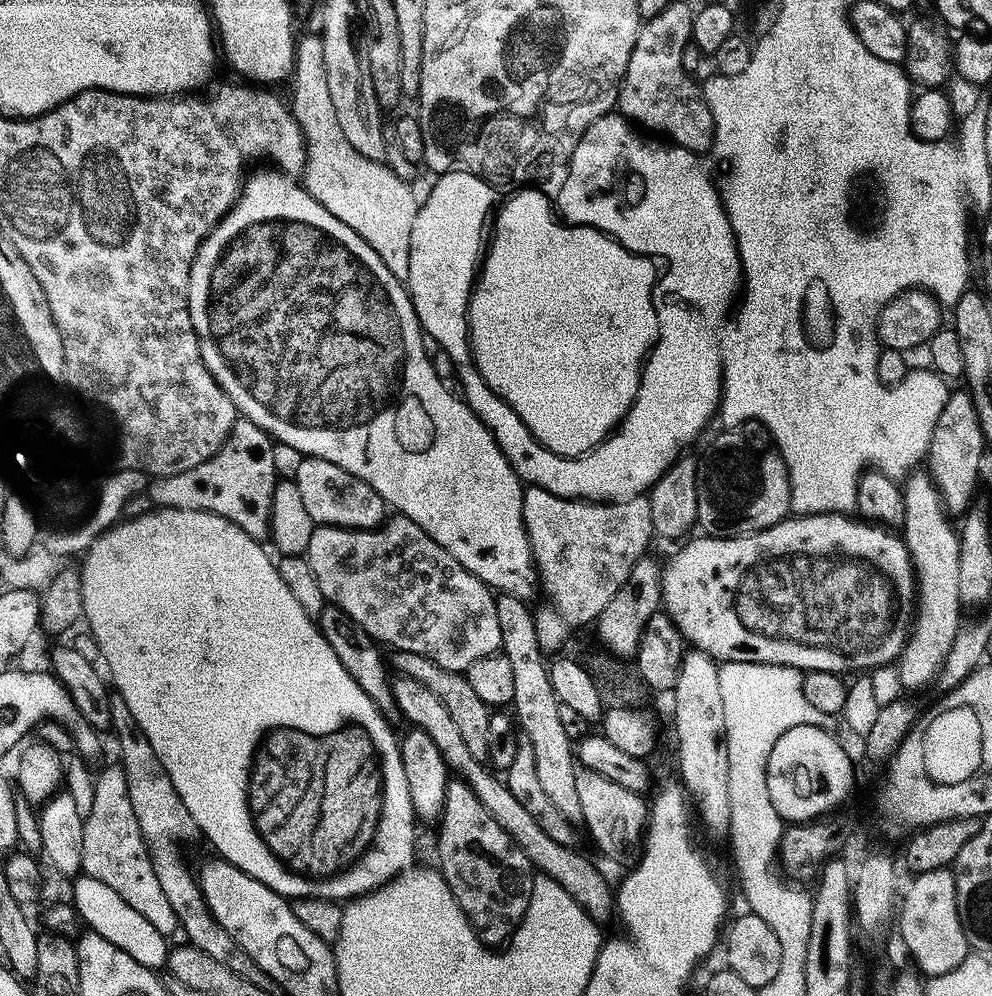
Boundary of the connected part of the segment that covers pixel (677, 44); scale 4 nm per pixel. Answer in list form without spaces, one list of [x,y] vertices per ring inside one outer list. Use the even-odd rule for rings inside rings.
[[[672,2],[666,10],[662,10],[662,14],[658,14],[658,18],[647,21],[641,27],[626,78],[620,84],[618,112],[623,119],[641,129],[649,128],[644,130],[675,144],[677,148],[708,154],[716,141],[714,114],[706,102],[701,85],[695,84],[694,76],[682,66],[683,54],[693,43],[693,19],[694,8]]]

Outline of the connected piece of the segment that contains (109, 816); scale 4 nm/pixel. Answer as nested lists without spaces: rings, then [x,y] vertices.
[[[76,758],[76,761],[69,763],[66,768],[66,790],[74,798],[77,804],[78,814],[86,821],[84,826],[84,871],[83,875],[110,886],[114,894],[138,910],[146,922],[158,930],[158,934],[172,938],[180,928],[180,919],[174,914],[174,906],[170,906],[170,898],[162,891],[162,882],[158,882],[158,874],[154,874],[152,855],[148,853],[148,844],[144,841],[142,830],[138,826],[138,818],[134,814],[134,806],[130,802],[130,790],[126,782],[126,774],[123,767],[108,768],[100,776],[100,781],[95,784],[92,781],[92,772],[89,765],[83,759]]]

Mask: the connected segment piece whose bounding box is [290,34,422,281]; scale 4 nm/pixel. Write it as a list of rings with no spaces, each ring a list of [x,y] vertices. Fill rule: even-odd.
[[[323,35],[308,36],[305,40],[303,37],[299,41],[295,84],[296,93],[293,94],[292,100],[290,99],[290,107],[300,123],[300,129],[304,131],[304,141],[308,147],[308,161],[302,173],[303,187],[307,188],[308,193],[330,214],[334,214],[338,222],[344,222],[346,226],[350,226],[350,230],[357,232],[376,251],[378,258],[386,262],[386,267],[390,269],[390,274],[394,274],[394,278],[407,281],[410,274],[411,234],[415,219],[419,216],[421,201],[416,201],[411,183],[396,177],[384,164],[376,164],[372,160],[362,158],[362,154],[358,154],[358,150],[350,146],[346,134],[342,134],[342,126],[338,126],[338,114],[334,114],[334,102],[330,99],[330,82],[326,82]]]

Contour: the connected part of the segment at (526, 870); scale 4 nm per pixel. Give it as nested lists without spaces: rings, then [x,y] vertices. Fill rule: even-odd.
[[[476,794],[447,796],[439,828],[441,875],[479,940],[493,950],[505,947],[529,912],[538,879],[536,868],[515,839],[482,806]]]

